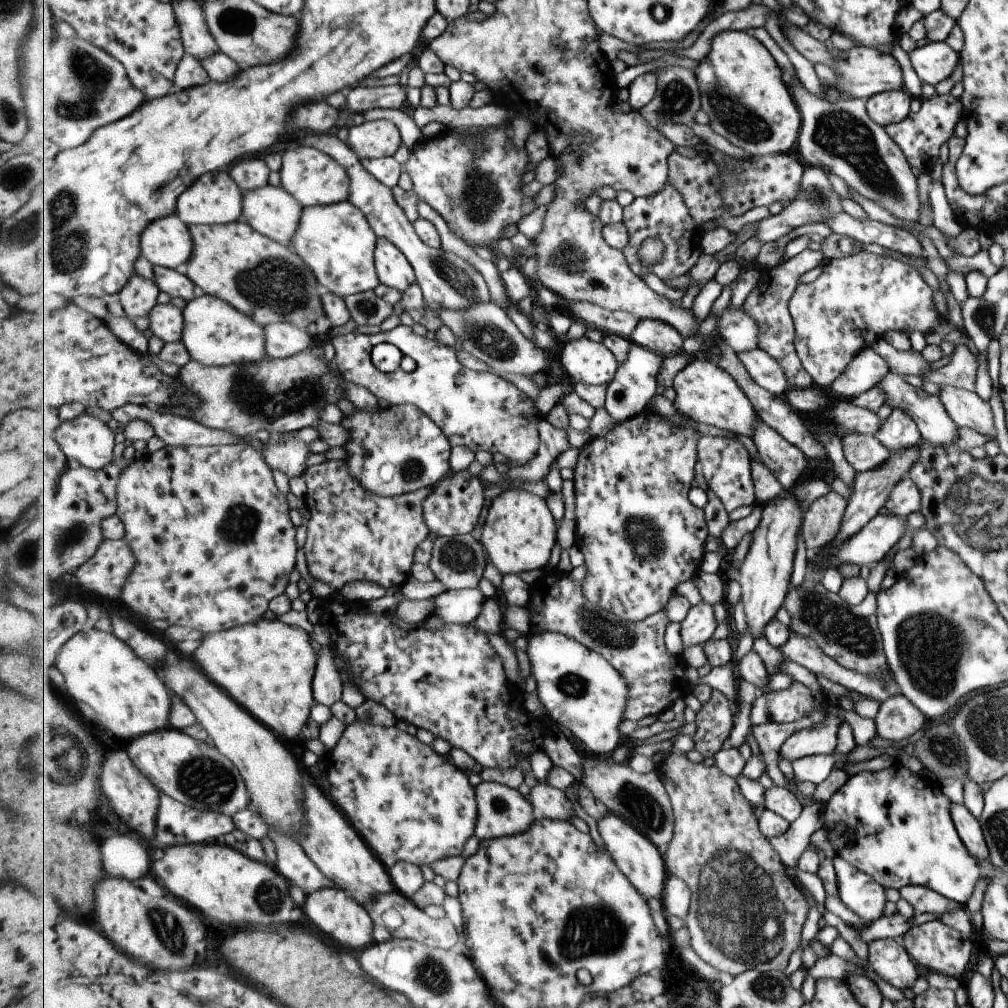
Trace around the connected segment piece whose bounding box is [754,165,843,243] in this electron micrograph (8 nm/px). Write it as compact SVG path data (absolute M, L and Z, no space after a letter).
M805 165L801 174L801 192L797 194L797 200L784 207L779 214L770 215L767 219L759 221L754 236L763 243L771 242L789 234L791 230L799 226L819 222L824 223L827 216L835 216L835 214L843 212L840 199L827 178L827 171L819 167Z

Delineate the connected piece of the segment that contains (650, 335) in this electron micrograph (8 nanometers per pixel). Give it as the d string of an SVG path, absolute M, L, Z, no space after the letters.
M651 318L641 319L635 328L633 342L652 350L657 355L669 357L683 350L685 337L673 325Z

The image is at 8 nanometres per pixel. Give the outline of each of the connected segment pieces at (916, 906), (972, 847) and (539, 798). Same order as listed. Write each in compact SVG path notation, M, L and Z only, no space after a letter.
M907 885L898 889L898 892L900 898L911 906L913 916L918 916L923 912L931 912L936 915L947 914L947 912L964 908L962 904L957 904L924 886Z
M949 803L950 820L965 850L975 860L989 861L989 854L977 819L962 804Z
M545 779L538 780L529 793L529 799L539 817L570 821L575 815L575 808L571 804L569 796L565 794L565 790L554 788L545 781Z

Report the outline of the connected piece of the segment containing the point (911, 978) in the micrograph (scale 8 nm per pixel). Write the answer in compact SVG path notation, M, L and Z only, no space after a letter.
M877 939L869 942L866 961L883 982L907 995L911 993L910 989L918 978L915 962L899 940Z

